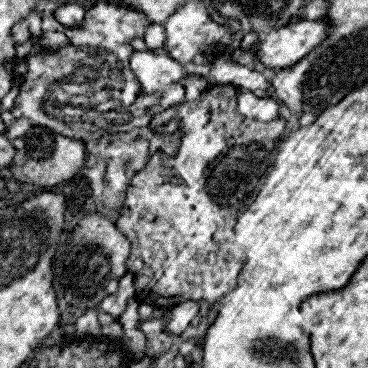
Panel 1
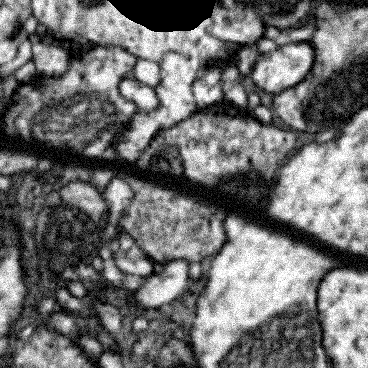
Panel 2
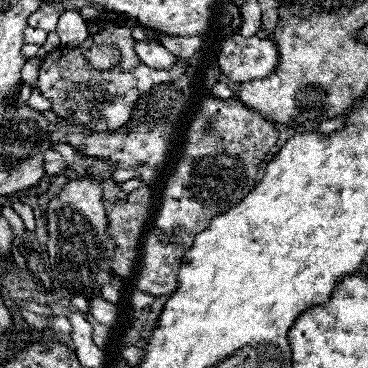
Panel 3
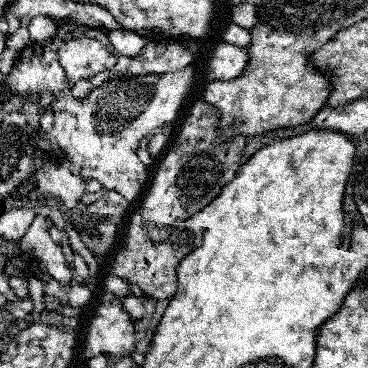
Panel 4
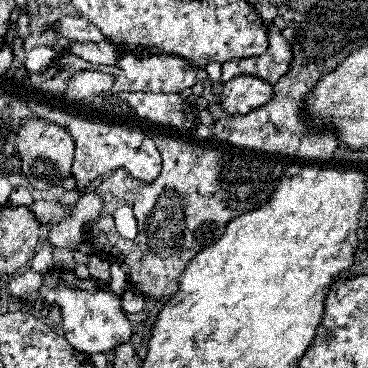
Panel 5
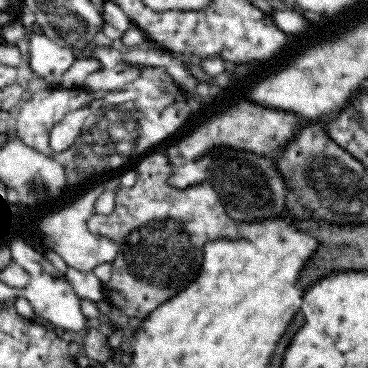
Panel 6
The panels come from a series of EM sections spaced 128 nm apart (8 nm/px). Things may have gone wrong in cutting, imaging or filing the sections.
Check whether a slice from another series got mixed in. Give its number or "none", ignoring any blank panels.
none

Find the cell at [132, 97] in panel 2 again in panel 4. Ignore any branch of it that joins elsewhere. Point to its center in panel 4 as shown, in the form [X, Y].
[128, 43]

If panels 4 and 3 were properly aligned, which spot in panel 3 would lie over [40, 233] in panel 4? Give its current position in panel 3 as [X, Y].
[18, 228]

